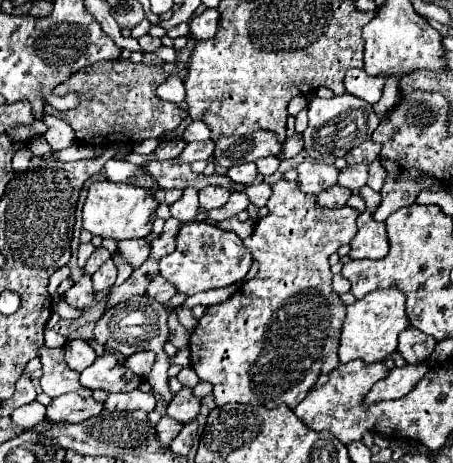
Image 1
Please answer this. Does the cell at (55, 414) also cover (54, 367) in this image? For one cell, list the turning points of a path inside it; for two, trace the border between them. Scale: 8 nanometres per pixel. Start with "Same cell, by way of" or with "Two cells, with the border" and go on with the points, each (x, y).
Two cells, with the border (52, 398), (59, 397), (60, 395), (65, 395), (66, 393), (71, 392), (80, 395), (80, 397), (83, 397), (84, 399), (89, 399), (92, 396)

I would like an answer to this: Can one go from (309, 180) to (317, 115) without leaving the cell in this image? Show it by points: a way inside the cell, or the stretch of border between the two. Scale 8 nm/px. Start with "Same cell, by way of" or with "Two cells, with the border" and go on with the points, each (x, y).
Two cells, with the border (308, 159), (313, 160), (313, 162), (333, 164)

